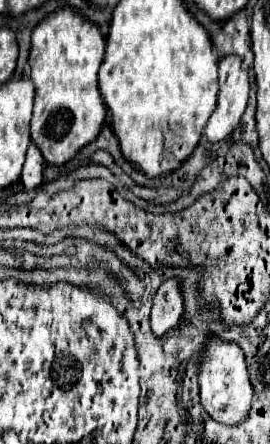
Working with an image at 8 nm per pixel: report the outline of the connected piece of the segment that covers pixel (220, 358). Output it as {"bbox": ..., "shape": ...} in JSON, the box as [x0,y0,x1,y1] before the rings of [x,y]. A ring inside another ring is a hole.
{"bbox":[200,341,252,425],"shape":[[[210,341],[204,349],[204,361],[200,369],[200,397],[202,397],[202,407],[208,411],[208,415],[224,425],[238,425],[248,419],[250,409],[252,409],[252,381],[250,373],[244,361],[244,351],[238,345],[226,343],[226,341]]]}

